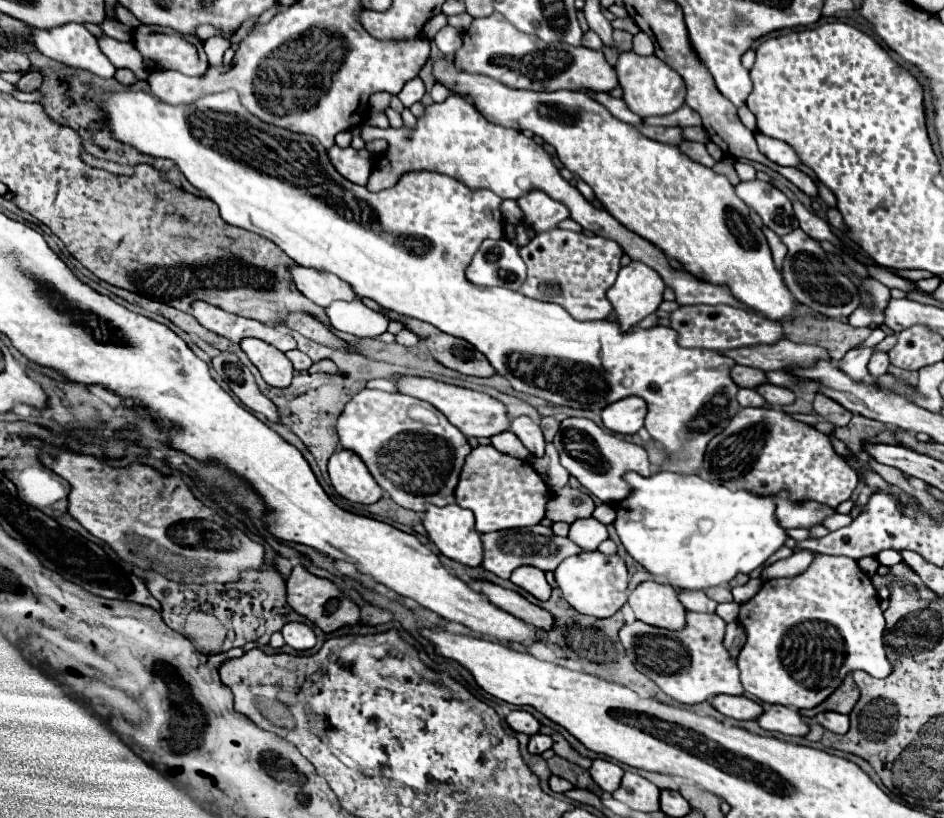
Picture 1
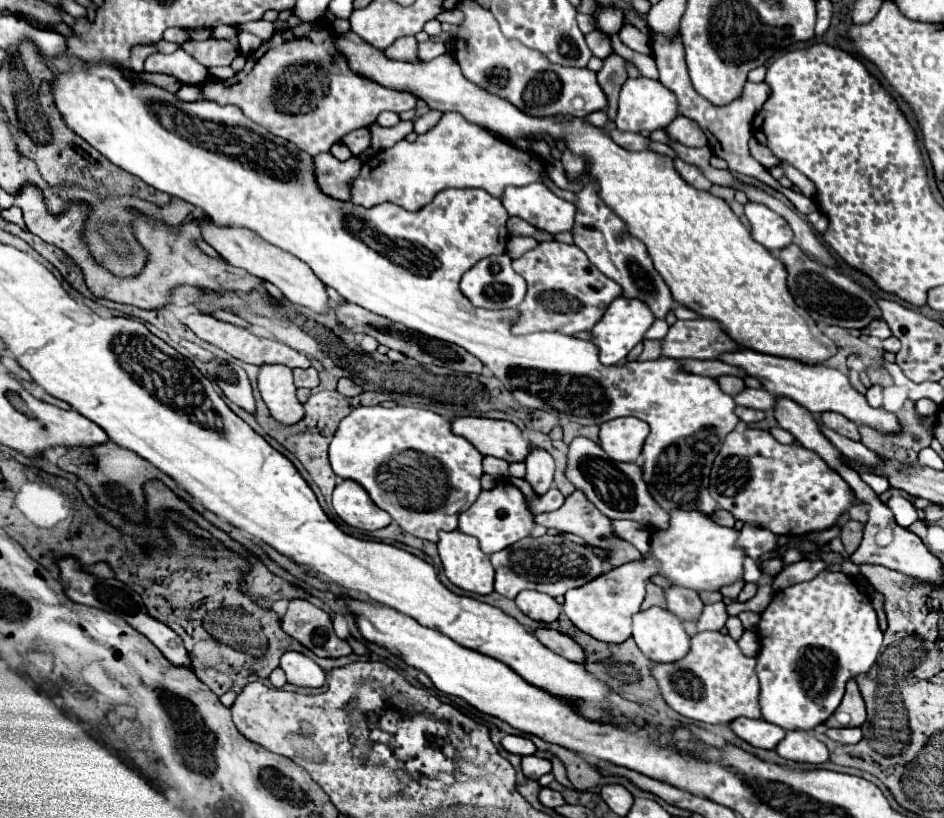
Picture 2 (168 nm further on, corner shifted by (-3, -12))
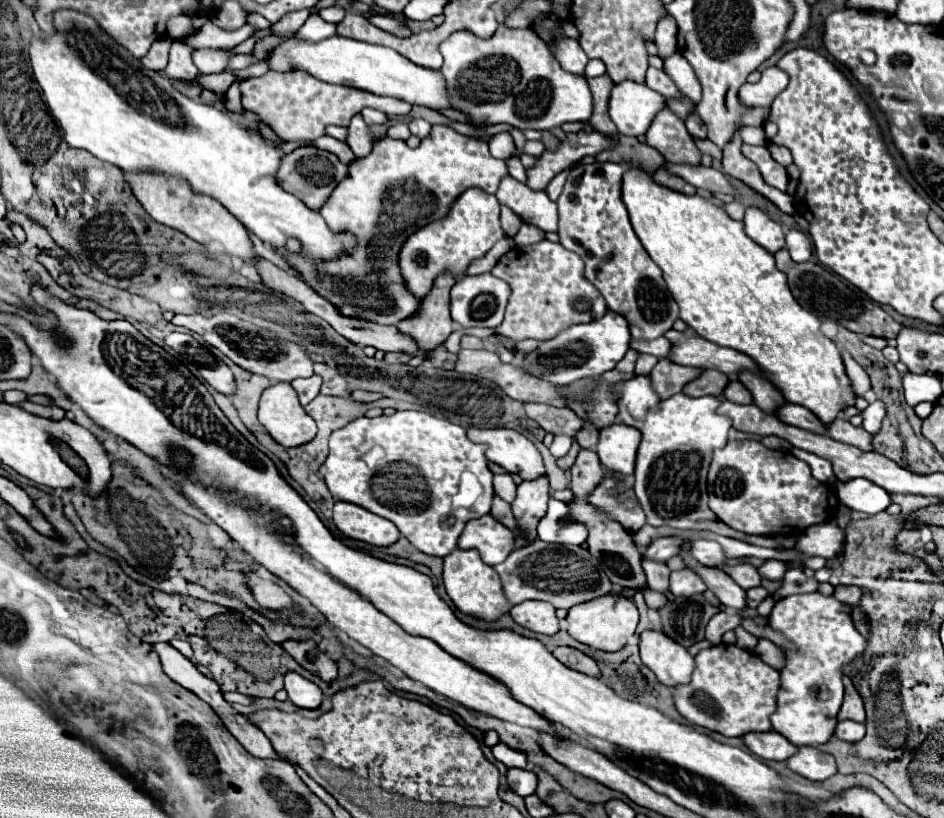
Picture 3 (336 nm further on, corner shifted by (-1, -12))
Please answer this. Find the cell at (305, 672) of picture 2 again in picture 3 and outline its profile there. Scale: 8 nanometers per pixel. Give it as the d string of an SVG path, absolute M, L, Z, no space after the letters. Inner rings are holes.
M287 672L285 676L285 690L289 694L289 700L297 706L297 708L319 708L321 706L321 690L319 686L315 686L313 682L305 680L303 676L295 674L295 672Z

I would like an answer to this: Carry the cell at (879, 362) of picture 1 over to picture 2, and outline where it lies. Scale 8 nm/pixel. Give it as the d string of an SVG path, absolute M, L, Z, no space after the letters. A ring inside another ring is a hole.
M873 384L869 390L867 390L867 402L871 404L871 406L881 406L881 402L883 402L883 386L881 384Z

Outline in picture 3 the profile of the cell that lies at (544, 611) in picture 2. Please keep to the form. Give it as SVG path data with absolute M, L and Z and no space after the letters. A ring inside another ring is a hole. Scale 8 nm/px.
M529 600L521 602L511 608L511 618L537 634L547 634L553 636L559 632L559 620L555 616L555 608L549 602L539 602L539 600Z

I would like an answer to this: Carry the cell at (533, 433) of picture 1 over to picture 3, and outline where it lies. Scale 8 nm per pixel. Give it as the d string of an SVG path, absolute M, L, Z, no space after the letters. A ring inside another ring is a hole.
M537 478L533 482L523 482L517 486L517 498L511 502L511 510L517 520L515 548L527 546L527 542L537 540L537 524L547 514L547 500L549 500L547 478Z

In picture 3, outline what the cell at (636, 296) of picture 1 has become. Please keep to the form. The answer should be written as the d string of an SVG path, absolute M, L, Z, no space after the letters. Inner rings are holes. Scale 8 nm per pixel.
M609 310L599 320L561 330L555 338L539 344L537 350L527 352L523 360L517 360L517 364L529 374L537 374L537 378L543 378L549 384L569 386L575 380L599 378L603 372L613 370L629 350L629 340L631 334L629 334L627 320Z

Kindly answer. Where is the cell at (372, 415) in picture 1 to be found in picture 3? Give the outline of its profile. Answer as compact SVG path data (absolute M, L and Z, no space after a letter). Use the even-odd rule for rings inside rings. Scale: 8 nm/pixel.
M407 410L407 412L395 412L393 416L383 414L379 418L363 416L363 418L349 422L345 428L335 430L329 438L329 456L327 456L321 472L323 472L325 484L335 500L357 504L377 516L391 520L399 528L399 532L417 550L421 550L429 556L445 558L447 554L451 554L457 548L457 540L463 532L465 522L473 520L473 518L481 518L483 514L487 514L491 510L491 502L495 496L493 474L487 468L487 458L485 458L483 450L485 450L485 446L473 444L467 438L463 426L453 424L445 418L431 416L427 412ZM375 446L379 448L379 454L375 454L373 462L367 464L363 458ZM463 470L473 472L479 478L479 482L483 484L483 494L477 498L473 508L453 508L451 506L451 498L453 498L453 494L457 494L457 484L459 484L459 476Z

